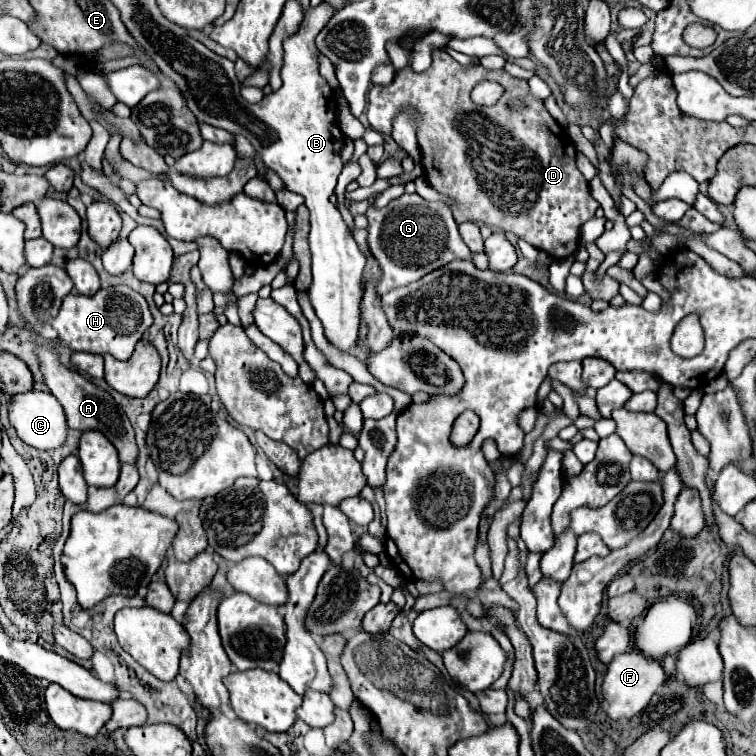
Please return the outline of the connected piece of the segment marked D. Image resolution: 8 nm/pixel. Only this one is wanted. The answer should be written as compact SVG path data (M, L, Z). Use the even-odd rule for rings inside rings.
M434 50L432 66L428 70L418 74L414 70L402 68L396 70L392 84L370 86L366 106L370 126L376 132L390 132L392 118L402 106L414 106L420 112L418 148L422 152L426 182L436 192L452 198L452 212L458 224L472 220L502 228L504 232L516 234L518 238L526 240L538 250L548 252L554 258L566 258L578 250L580 226L594 218L594 212L600 208L600 204L590 196L588 184L576 168L576 150L568 138L568 132L548 114L544 102L530 94L526 80L514 78L506 70L488 70L480 64L462 66L448 54ZM484 80L496 80L504 86L504 94L494 106L476 106L470 98L472 88ZM512 98L522 98L526 102L526 110L522 114L512 114L508 110L508 102Z

